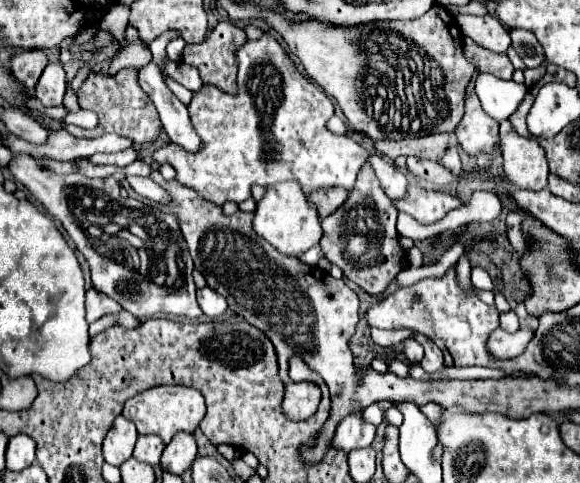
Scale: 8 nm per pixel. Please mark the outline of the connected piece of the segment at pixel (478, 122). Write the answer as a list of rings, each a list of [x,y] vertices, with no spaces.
[[[475,91],[465,93],[465,115],[455,129],[455,137],[481,169],[489,169],[499,155],[499,123],[483,111]]]

